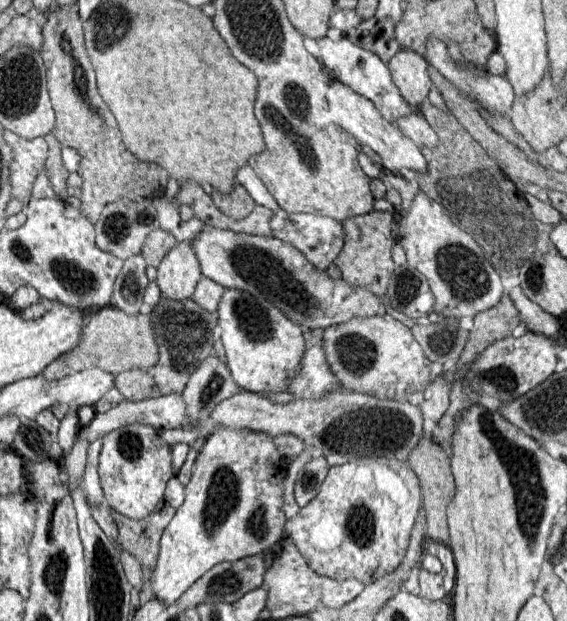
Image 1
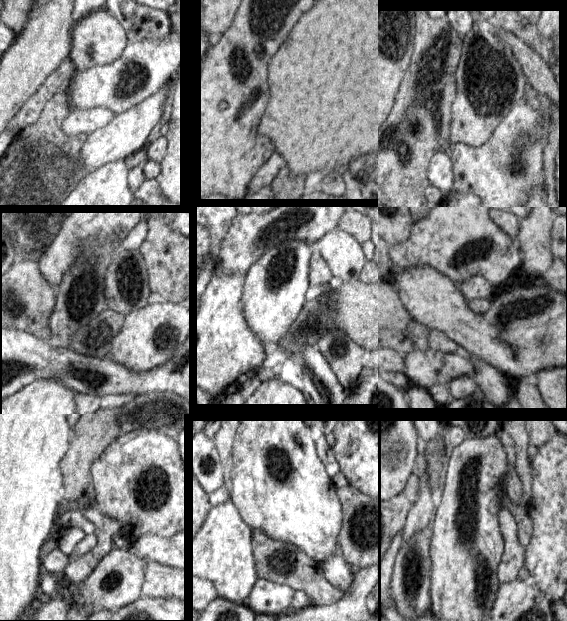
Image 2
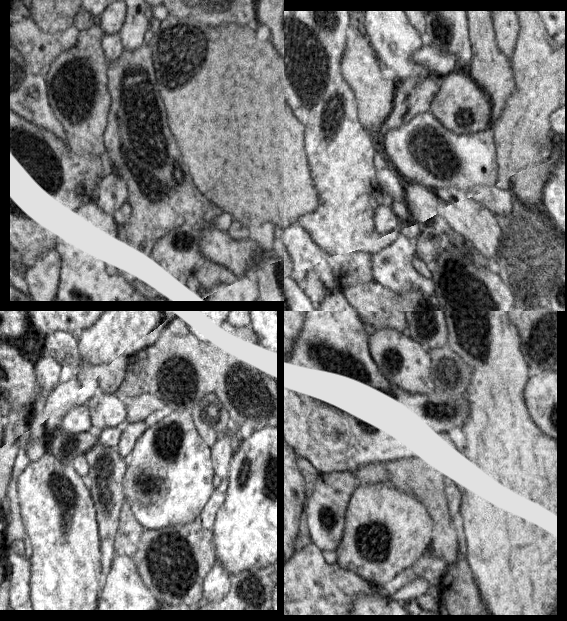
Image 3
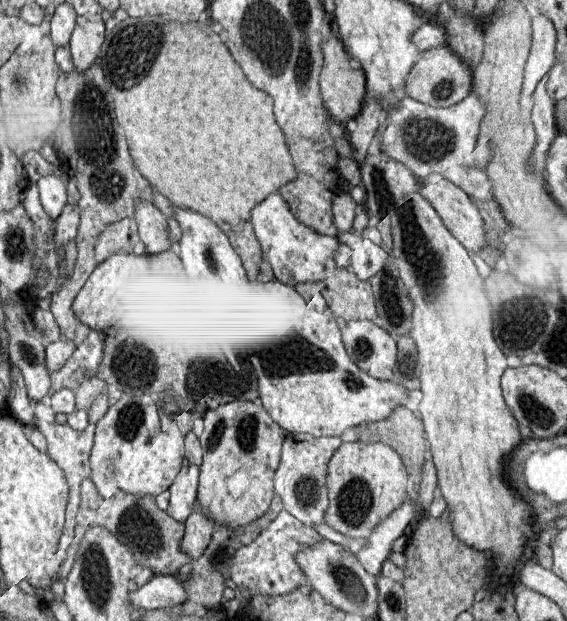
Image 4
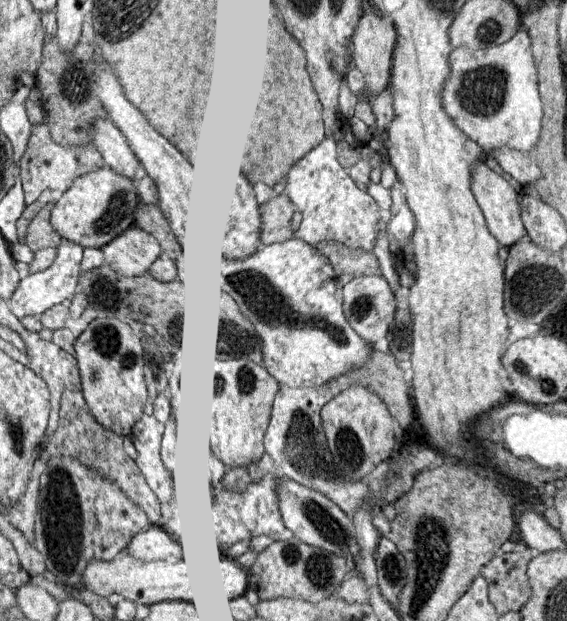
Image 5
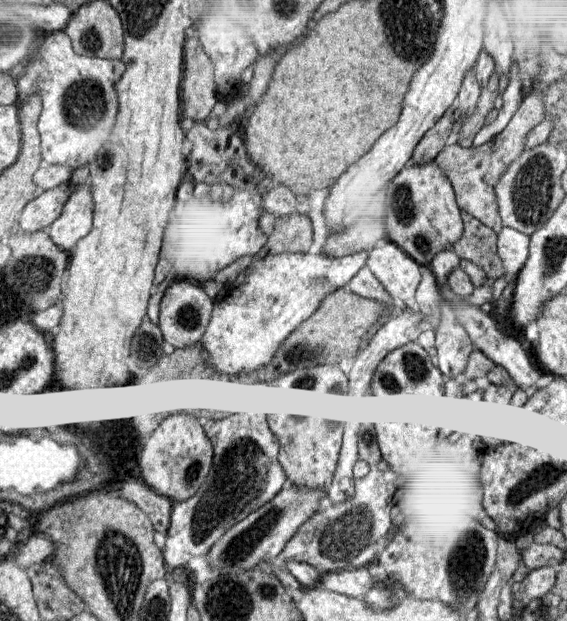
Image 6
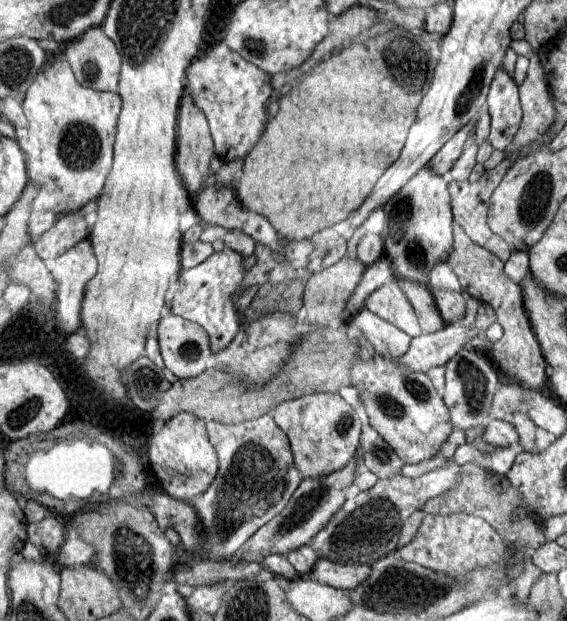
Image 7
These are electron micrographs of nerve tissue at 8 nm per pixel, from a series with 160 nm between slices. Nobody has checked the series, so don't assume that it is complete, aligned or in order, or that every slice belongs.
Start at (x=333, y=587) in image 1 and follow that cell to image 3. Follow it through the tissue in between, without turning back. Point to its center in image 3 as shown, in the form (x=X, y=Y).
(x=310, y=592)

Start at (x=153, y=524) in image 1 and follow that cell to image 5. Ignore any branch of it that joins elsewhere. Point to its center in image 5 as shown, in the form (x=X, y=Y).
(x=80, y=434)

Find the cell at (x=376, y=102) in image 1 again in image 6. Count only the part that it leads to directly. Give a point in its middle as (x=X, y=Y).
(x=78, y=111)

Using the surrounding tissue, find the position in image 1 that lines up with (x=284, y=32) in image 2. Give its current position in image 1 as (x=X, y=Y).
(x=233, y=48)

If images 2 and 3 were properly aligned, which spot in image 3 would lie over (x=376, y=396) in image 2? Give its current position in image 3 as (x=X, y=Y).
(x=176, y=446)

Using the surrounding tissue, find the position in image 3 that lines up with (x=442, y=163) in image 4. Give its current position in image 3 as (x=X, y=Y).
(x=473, y=186)

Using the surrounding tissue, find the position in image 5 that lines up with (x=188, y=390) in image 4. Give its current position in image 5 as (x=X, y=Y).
(x=171, y=332)

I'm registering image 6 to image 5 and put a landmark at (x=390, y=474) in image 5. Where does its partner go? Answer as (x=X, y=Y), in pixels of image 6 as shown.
(x=150, y=510)

